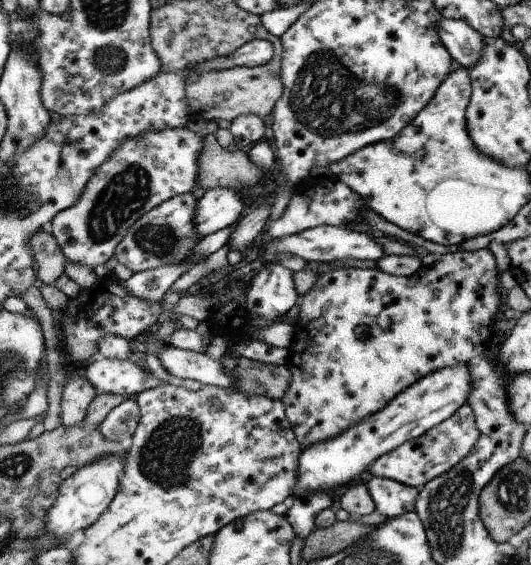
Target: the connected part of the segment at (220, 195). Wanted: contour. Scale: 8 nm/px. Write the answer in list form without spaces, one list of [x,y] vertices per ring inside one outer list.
[[[215,187],[199,192],[194,215],[196,233],[201,238],[221,229],[233,228],[244,211],[241,192]]]

